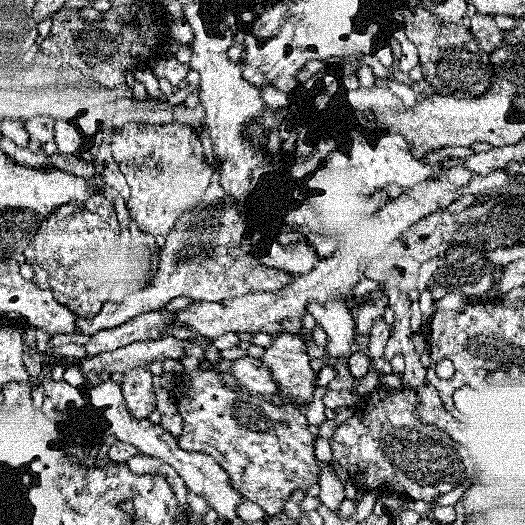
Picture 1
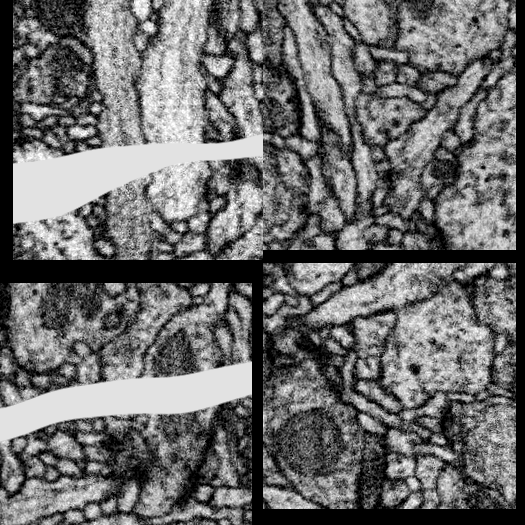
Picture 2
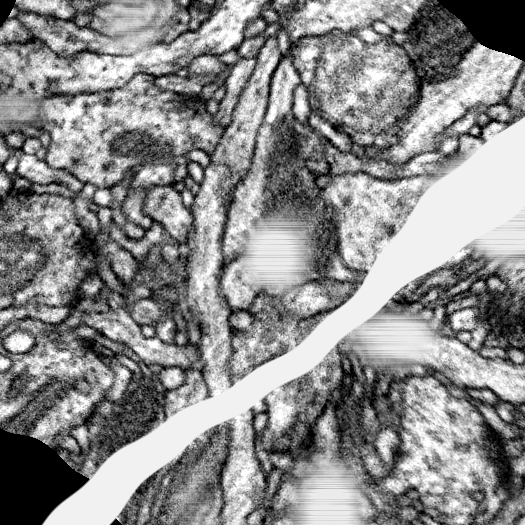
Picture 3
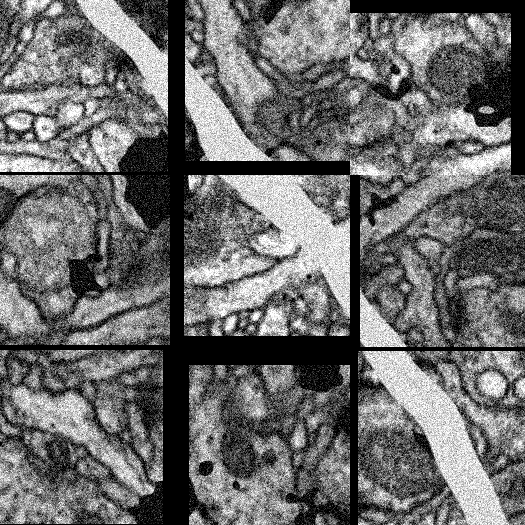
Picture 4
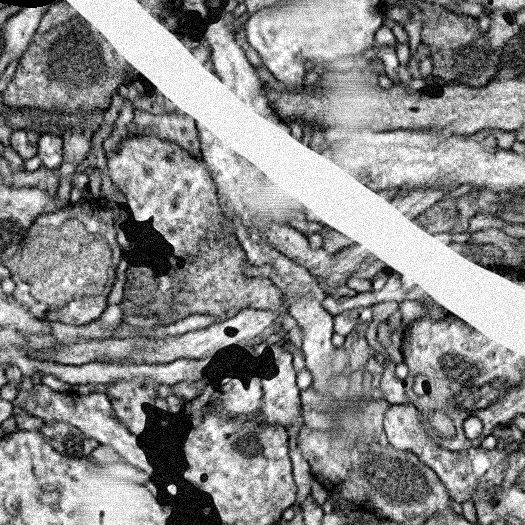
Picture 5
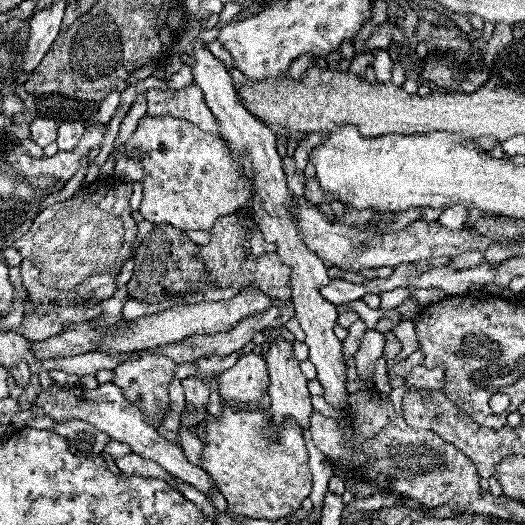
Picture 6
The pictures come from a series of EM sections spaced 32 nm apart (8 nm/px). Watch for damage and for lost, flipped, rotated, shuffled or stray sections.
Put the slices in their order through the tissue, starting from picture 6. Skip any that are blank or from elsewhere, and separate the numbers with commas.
6, 2, 5, 1, 4, 3

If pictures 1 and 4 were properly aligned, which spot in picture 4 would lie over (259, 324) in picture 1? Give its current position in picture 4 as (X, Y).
(253, 301)

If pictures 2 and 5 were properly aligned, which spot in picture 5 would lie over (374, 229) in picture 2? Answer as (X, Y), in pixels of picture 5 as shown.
(19, 376)

